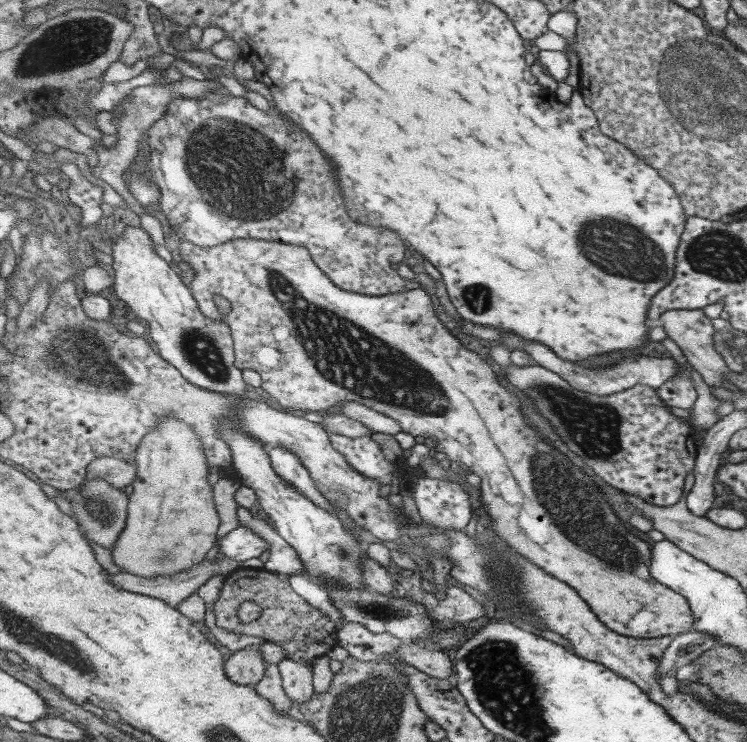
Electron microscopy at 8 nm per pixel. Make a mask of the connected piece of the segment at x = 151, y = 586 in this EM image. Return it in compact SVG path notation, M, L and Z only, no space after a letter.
M224 557L221 561L203 561L201 564L192 566L189 570L184 570L180 574L171 574L169 576L151 576L149 578L129 572L119 572L111 574L110 579L117 588L124 588L129 592L133 591L137 594L145 596L155 596L168 602L173 608L177 608L183 600L187 600L189 596L193 596L197 592L197 588L201 588L205 582L209 581L213 574L221 574L226 577L235 569L240 568L240 562L234 558Z

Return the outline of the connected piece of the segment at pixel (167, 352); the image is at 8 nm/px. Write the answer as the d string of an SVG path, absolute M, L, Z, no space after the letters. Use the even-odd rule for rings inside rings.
M128 225L113 243L112 251L116 294L139 319L146 320L160 356L198 387L249 399L245 392L250 388L236 364L234 338L229 325L205 316L197 299L193 298L192 290L177 276L175 268L155 252L151 234L143 228Z

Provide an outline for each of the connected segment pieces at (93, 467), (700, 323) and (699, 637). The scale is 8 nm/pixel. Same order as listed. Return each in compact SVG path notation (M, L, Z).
M102 456L88 467L88 480L102 478L117 489L133 484L138 477L138 465L135 458L123 460L116 456Z
M701 308L668 310L658 316L656 325L660 325L666 336L675 342L677 348L681 349L686 362L701 375L703 382L712 387L713 385L721 385L724 380L726 382L726 372L730 370L725 366L726 356L717 354L711 344L711 335L714 330L709 320L710 318L705 316Z
M687 631L674 635L671 642L665 647L659 661L656 674L658 678L665 676L672 668L681 668L691 663L695 657L710 647L717 646L718 642L709 634L701 631Z

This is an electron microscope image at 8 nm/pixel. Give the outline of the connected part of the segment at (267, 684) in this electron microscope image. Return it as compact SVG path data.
M269 663L268 666L263 680L255 686L257 693L261 694L261 697L269 699L277 713L283 713L285 717L289 717L289 710L293 708L293 702L286 694L280 668L278 664L273 663Z

